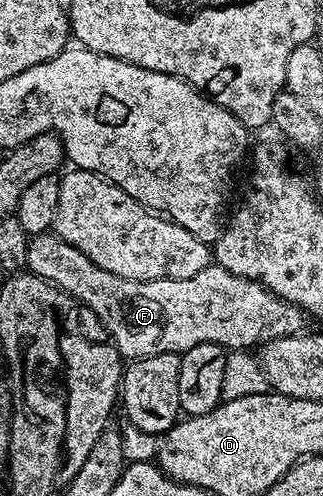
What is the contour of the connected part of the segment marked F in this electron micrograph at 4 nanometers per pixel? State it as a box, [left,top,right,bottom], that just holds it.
[24,230,307,361]

